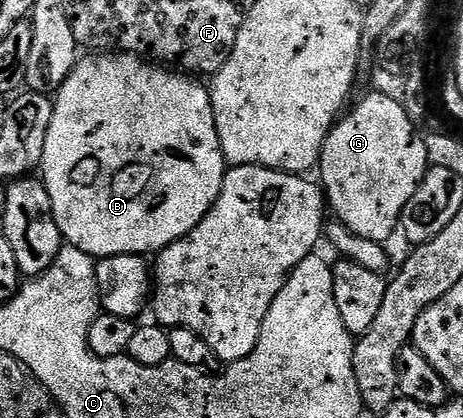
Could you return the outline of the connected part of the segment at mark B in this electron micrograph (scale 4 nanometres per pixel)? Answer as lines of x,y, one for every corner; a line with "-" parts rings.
93,52
85,57
78,61
67,76
67,80
61,85
61,89
56,91
51,124
47,128
47,140
43,144
39,174
46,192
50,194
55,224
58,225
61,237
68,245
79,248
94,260
120,254
149,256
149,253
152,255
154,252
160,252
172,242
178,242
183,236
190,234
201,223
203,216
207,216
223,188
227,163
223,156
223,148
219,144
219,132
215,128
215,112
209,99
209,86
200,86
197,83
200,81
196,77
154,64
135,54

